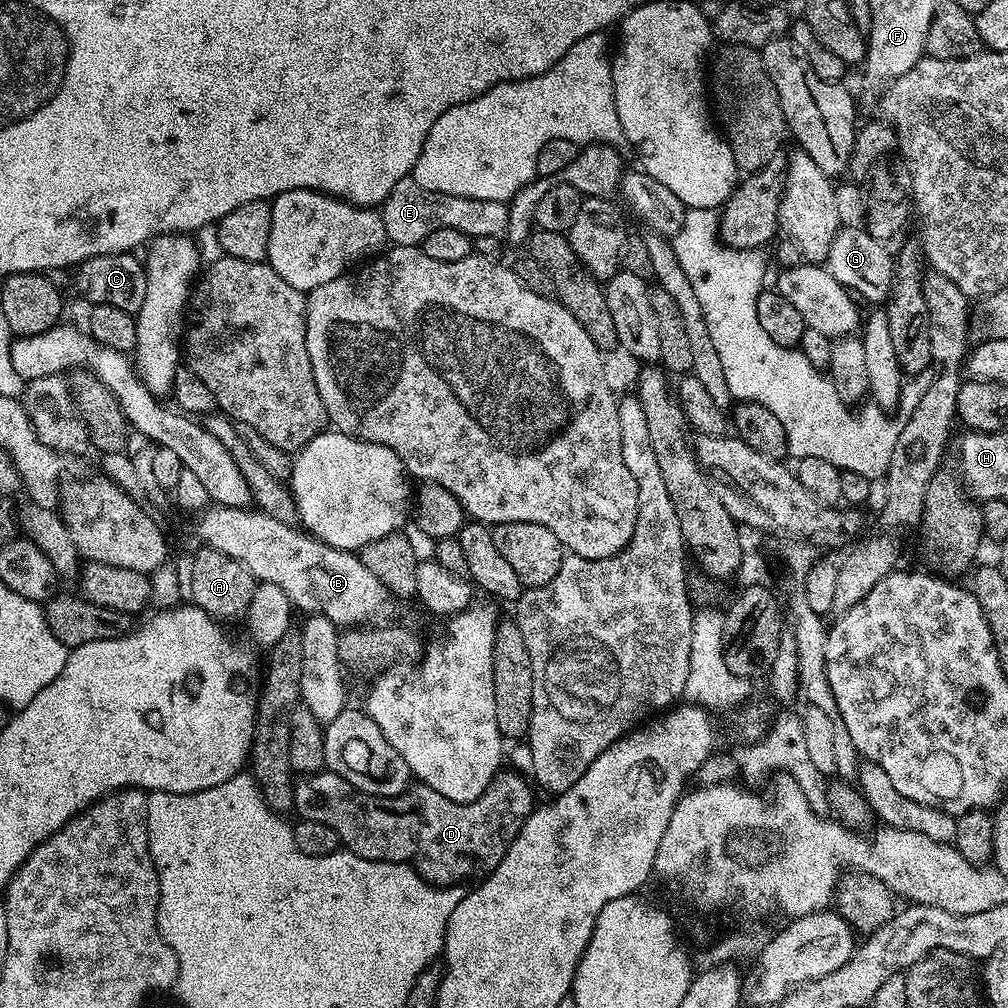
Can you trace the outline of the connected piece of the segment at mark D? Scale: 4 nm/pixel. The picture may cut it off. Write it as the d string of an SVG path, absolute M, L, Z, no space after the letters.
M321 770L304 774L295 781L293 790L294 812L299 819L310 822L322 822L322 826L330 826L334 834L338 834L343 847L349 852L358 854L367 860L396 860L398 862L414 862L414 867L429 884L437 886L460 886L463 880L475 881L487 877L502 862L508 848L519 834L524 820L532 813L533 785L523 780L516 770L501 770L486 786L486 790L478 799L469 804L450 802L450 798L442 798L438 790L430 790L430 786L416 782L397 796L371 796L359 792L346 778L336 772Z

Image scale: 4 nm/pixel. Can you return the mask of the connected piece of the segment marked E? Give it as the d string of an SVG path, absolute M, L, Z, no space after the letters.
M411 178L398 182L384 199L382 215L388 240L395 247L420 246L431 231L439 227L454 227L470 237L499 237L508 231L508 205L503 200L462 198L441 192L422 190Z

